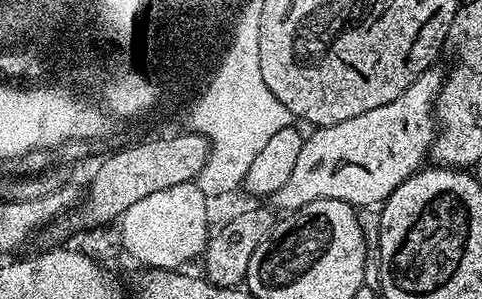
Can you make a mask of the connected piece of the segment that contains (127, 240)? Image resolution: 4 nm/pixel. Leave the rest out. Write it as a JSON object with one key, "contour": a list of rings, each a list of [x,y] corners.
{"contour":[[[194,181],[176,183],[176,187],[164,187],[164,191],[155,191],[153,195],[139,199],[120,218],[123,250],[127,254],[130,252],[146,269],[181,270],[189,261],[197,262],[212,233],[206,205],[208,198]]]}

